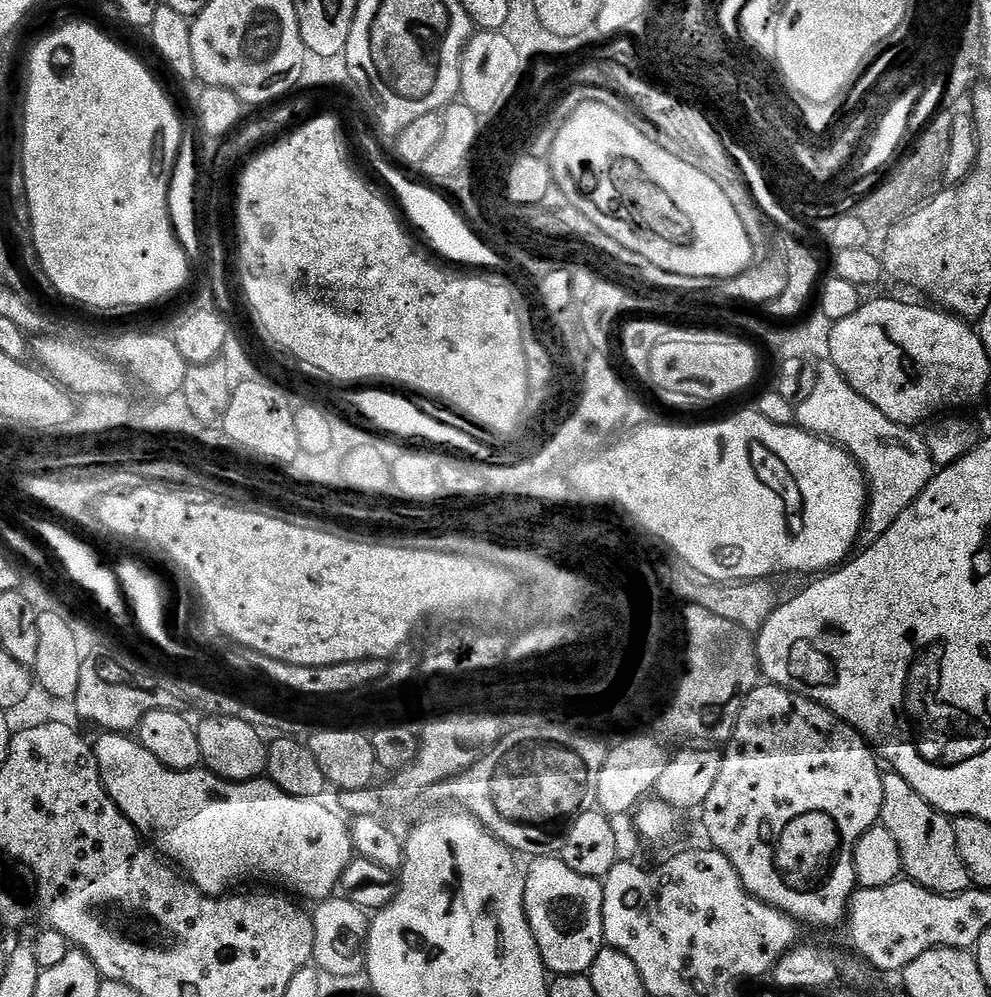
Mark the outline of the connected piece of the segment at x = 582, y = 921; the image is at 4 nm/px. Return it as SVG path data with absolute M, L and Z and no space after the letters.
M559 855L538 856L529 859L527 864L523 869L524 909L544 967L553 977L587 974L594 958L606 947L603 883L595 876L570 870Z

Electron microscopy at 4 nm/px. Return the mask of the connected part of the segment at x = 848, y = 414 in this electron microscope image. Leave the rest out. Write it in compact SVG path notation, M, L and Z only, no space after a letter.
M830 362L823 363L816 364L816 385L810 393L810 398L806 398L806 402L795 405L795 423L811 435L824 437L825 440L840 445L860 464L867 480L867 512L864 514L862 536L865 541L871 542L886 534L886 530L894 526L898 514L902 514L902 510L909 508L918 498L918 494L926 490L926 486L937 471L936 463L930 458L927 439L921 433L920 436L916 433L919 431L902 424L895 424L890 418L886 418L882 410L866 402L866 398L862 398L858 390L848 385L838 366Z

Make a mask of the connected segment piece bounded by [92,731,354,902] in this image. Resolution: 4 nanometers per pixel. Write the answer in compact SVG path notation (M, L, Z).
M101 731L99 735L100 737L94 740L92 744L92 752L96 755L96 761L100 767L100 777L104 783L104 788L110 794L110 798L118 806L118 810L122 810L122 814L126 814L126 818L136 827L141 837L151 841L155 851L159 853L161 857L171 861L187 879L192 881L192 885L198 891L205 892L207 896L227 896L233 890L239 889L236 887L238 887L239 884L246 883L247 880L269 880L269 882L272 883L269 885L279 886L281 889L289 888L289 890L284 890L287 890L289 893L297 892L297 894L292 894L295 894L297 897L305 896L306 899L312 900L311 902L319 902L329 899L329 897L339 889L342 870L346 870L346 866L354 859L352 839L348 833L348 824L346 823L345 817L341 815L339 811L336 811L337 813L331 812L331 810L323 804L325 802L323 799L317 798L311 800L310 798L291 796L283 792L277 784L273 784L272 781L267 778L241 780L237 782L234 780L223 780L221 776L216 776L213 772L207 770L179 772L173 768L168 768L162 762L158 762L158 758L154 758L154 754L150 754L150 750L146 750L142 747L139 739L133 738L131 735L122 732L106 731Z

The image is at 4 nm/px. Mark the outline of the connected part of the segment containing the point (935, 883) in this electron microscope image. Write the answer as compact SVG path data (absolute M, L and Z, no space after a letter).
M889 771L884 776L882 782L882 814L880 815L880 824L886 830L890 830L890 835L894 842L898 842L898 854L902 854L902 872L907 879L914 881L918 886L930 890L934 894L943 896L957 896L960 892L967 892L973 887L970 874L958 854L958 842L954 842L954 826L952 820L939 812L906 778L902 778L894 771Z

